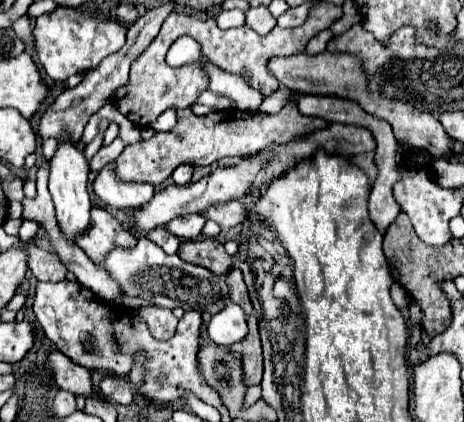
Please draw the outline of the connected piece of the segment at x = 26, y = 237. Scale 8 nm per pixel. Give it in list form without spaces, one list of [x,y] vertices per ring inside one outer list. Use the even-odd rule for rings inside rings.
[[[24,220],[20,230],[19,237],[23,241],[29,241],[38,231],[38,224],[34,221]]]

